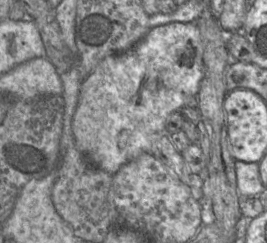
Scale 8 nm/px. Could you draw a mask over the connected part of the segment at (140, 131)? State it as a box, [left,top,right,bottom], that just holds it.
[72,22,205,175]

